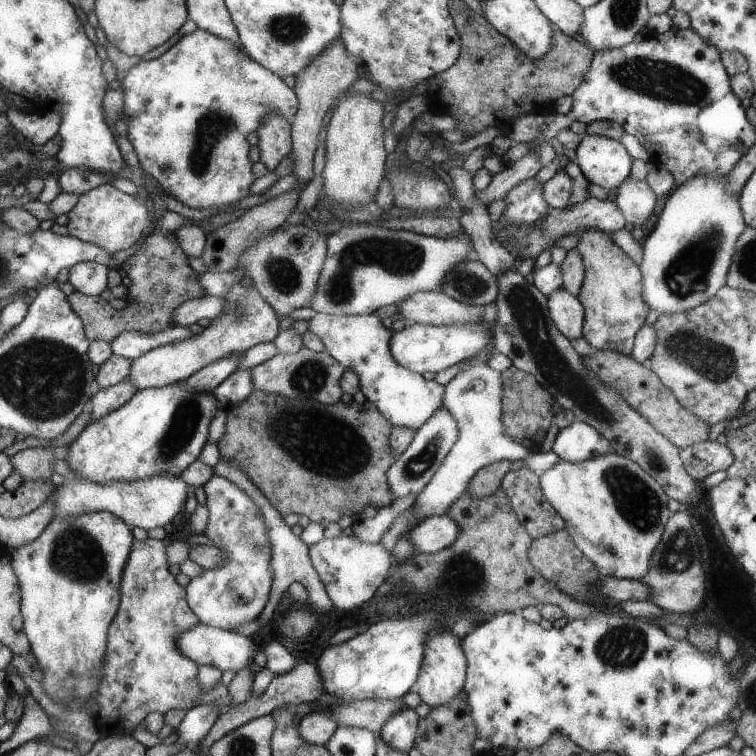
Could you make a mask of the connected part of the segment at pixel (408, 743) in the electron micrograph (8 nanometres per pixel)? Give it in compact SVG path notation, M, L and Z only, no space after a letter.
M401 706L395 714L391 714L390 718L379 732L379 738L389 744L395 750L408 752L414 746L415 734L417 734L417 722L419 722L417 714L413 708Z

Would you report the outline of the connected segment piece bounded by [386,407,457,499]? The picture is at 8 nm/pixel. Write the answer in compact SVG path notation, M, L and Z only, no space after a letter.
M444 407L436 409L423 426L419 426L419 430L414 432L413 439L405 451L396 457L395 462L391 464L390 469L386 471L387 488L391 490L393 498L401 498L407 494L417 496L425 484L431 480L432 475L437 468L443 463L443 458L447 456L447 452L451 449L453 442L457 439L457 426L455 420Z

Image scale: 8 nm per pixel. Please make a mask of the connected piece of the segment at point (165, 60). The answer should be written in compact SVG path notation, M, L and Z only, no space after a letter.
M193 30L187 36L183 36L169 50L163 52L161 56L153 58L153 60L141 60L129 68L127 74L121 80L121 90L123 91L123 108L121 108L120 118L124 120L127 126L127 140L131 143L135 154L137 154L137 162L140 168L158 184L161 188L171 196L172 199L181 203L181 205L189 208L227 208L229 204L245 198L249 194L249 186L253 182L253 174L251 174L251 162L247 156L250 145L247 144L245 136L257 130L257 126L263 122L263 118L267 114L281 114L283 118L289 120L295 115L298 108L297 96L294 90L289 88L283 80L277 78L275 74L271 74L269 70L259 66L257 62L253 62L244 50L239 50L237 46L233 46L229 40L223 40L218 36L213 36L205 30Z

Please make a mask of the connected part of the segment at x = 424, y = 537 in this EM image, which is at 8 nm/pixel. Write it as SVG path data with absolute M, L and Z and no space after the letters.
M447 514L429 516L407 534L407 538L411 538L411 544L422 554L439 552L445 546L451 546L458 536L459 524L453 522L453 518Z

